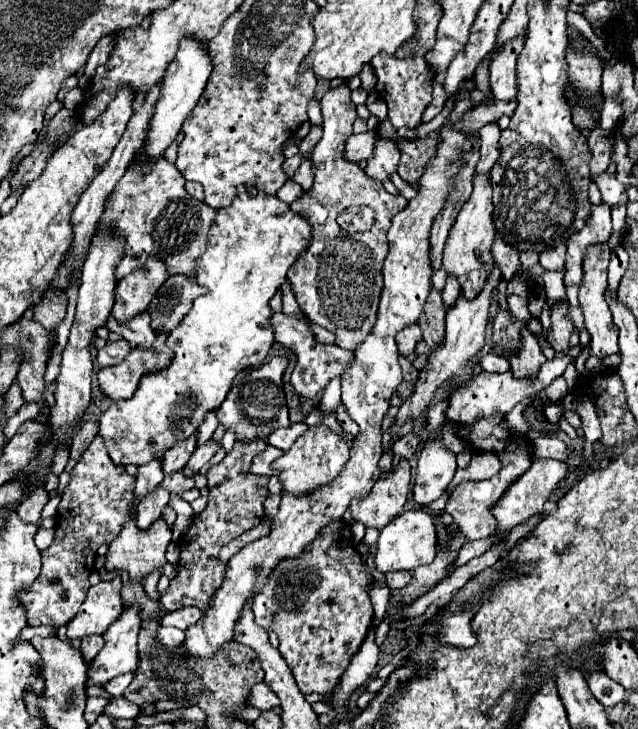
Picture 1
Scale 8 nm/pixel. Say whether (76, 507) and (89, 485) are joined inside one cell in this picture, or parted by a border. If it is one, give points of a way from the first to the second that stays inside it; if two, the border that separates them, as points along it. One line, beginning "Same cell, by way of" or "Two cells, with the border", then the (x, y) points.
Same cell, by way of (76, 506)

